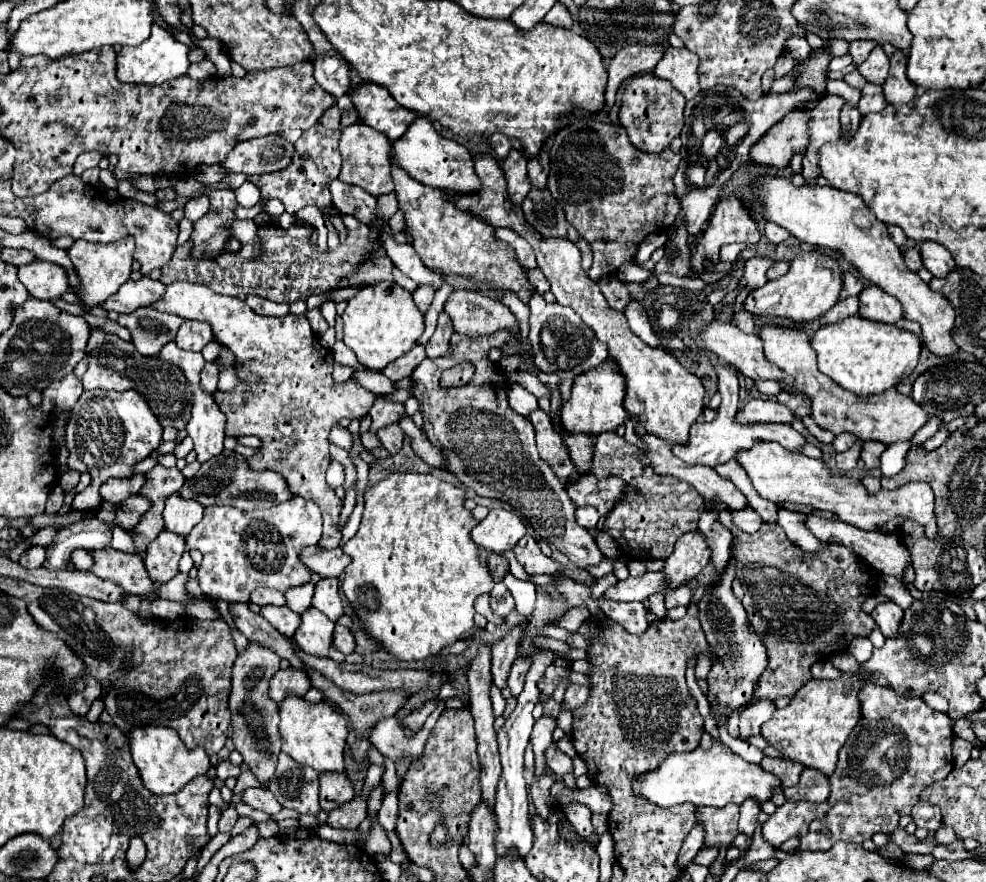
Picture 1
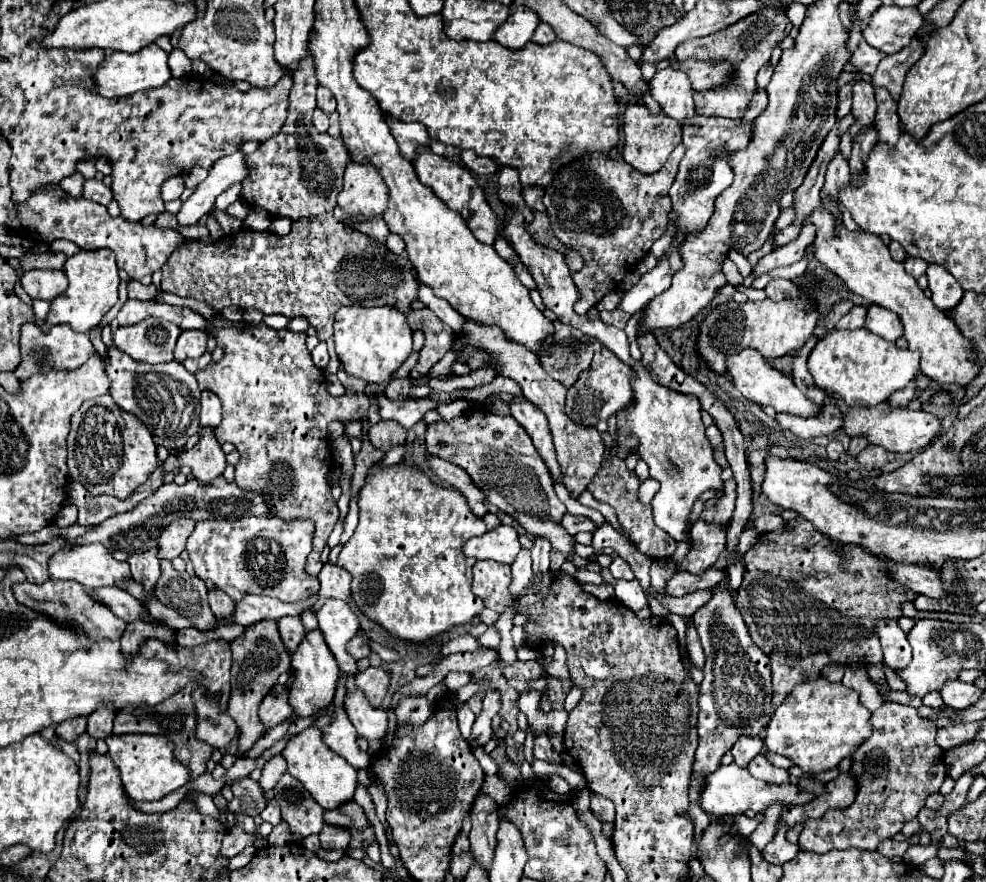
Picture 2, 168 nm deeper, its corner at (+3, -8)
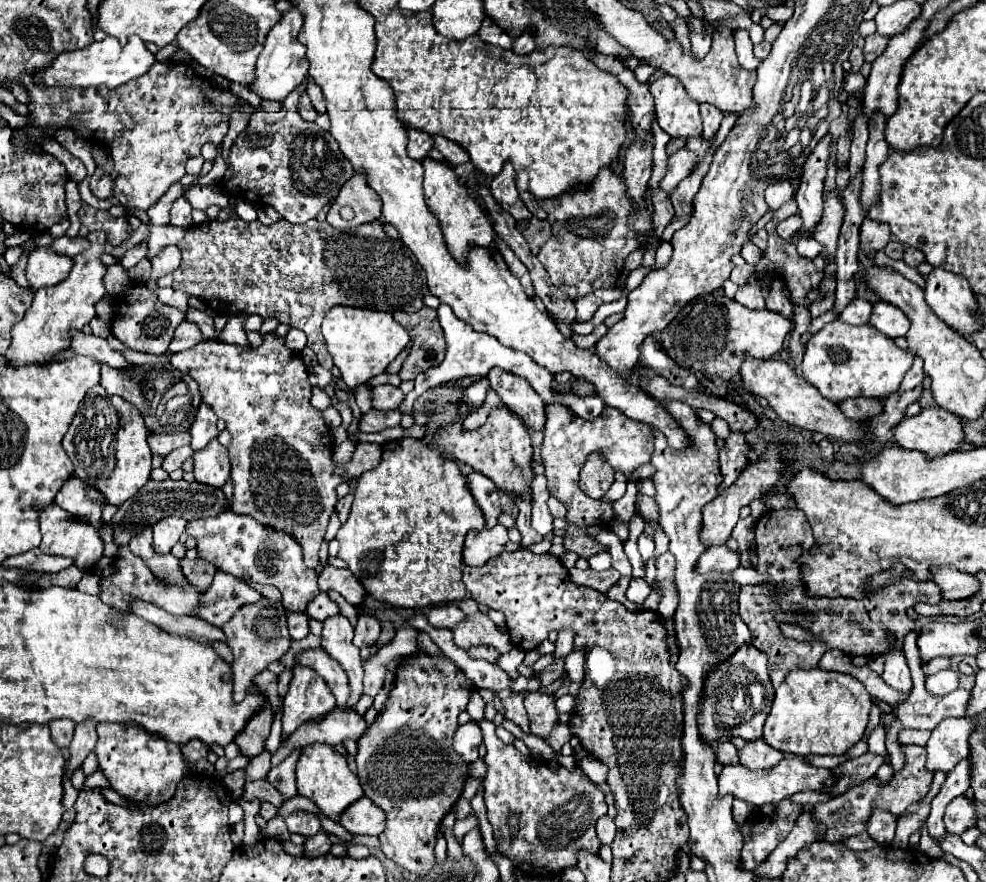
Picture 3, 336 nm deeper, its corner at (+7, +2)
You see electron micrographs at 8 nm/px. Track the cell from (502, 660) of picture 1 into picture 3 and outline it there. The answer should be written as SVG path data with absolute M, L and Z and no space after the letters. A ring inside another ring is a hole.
M468 722L456 730L452 746L466 764L472 764L474 760L478 760L480 744L482 744L482 730L476 726L476 722Z

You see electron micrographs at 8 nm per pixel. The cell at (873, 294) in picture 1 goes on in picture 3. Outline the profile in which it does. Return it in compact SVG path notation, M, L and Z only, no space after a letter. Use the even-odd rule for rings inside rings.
M888 302L874 304L874 312L870 316L870 324L876 330L880 330L882 334L886 334L888 338L900 338L910 328L910 320L906 318L906 314L900 308L888 304Z

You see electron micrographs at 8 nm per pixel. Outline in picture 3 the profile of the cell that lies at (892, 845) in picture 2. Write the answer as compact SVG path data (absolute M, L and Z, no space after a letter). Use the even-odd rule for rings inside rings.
M856 834L854 838L846 838L844 840L844 846L848 850L854 850L854 852L862 852L862 850L870 850L870 848L876 848L878 844L868 836L868 834Z

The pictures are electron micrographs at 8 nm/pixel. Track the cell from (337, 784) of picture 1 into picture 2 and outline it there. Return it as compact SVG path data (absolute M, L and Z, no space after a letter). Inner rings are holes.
M354 800L344 802L342 808L326 810L324 820L326 820L326 824L336 824L336 826L344 826L344 828L354 828L354 826L364 828L366 826L366 814Z

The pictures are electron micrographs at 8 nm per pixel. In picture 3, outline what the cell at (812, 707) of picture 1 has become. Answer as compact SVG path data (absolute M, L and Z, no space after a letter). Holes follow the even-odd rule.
M820 668L812 670L792 670L786 674L784 682L776 688L776 698L772 710L764 724L764 742L780 752L790 754L846 754L866 732L868 714L872 708L872 696L866 692L864 684L854 676L840 672L826 672Z

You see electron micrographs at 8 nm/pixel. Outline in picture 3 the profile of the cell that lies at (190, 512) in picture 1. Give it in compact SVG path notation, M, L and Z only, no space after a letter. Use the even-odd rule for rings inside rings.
M168 516L162 518L160 522L156 522L154 526L154 552L158 554L168 554L172 550L172 546L180 540L184 528L186 528L186 520L178 518L178 516Z

